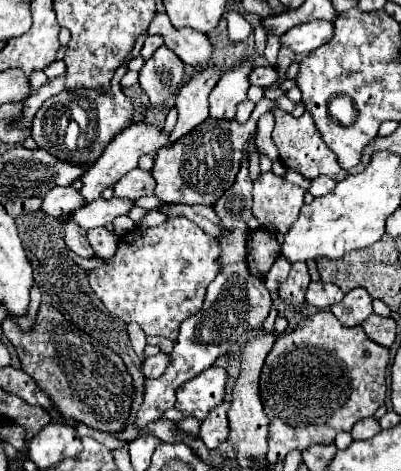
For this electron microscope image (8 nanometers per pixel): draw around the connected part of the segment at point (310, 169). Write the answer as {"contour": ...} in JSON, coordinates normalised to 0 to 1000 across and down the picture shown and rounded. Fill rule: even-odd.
{"contour":[[[681,229],[681,246],[686,246],[686,276],[681,276],[681,301],[696,314],[696,340],[706,344],[706,352],[746,365],[751,374],[781,382],[791,374],[820,374],[835,382],[855,382],[860,374],[870,374],[885,361],[855,361],[835,335],[835,327],[825,327],[825,318],[815,314],[815,306],[805,301],[796,276],[786,272],[776,242],[761,238],[751,251],[726,246],[721,238],[706,238],[696,229]]]}

